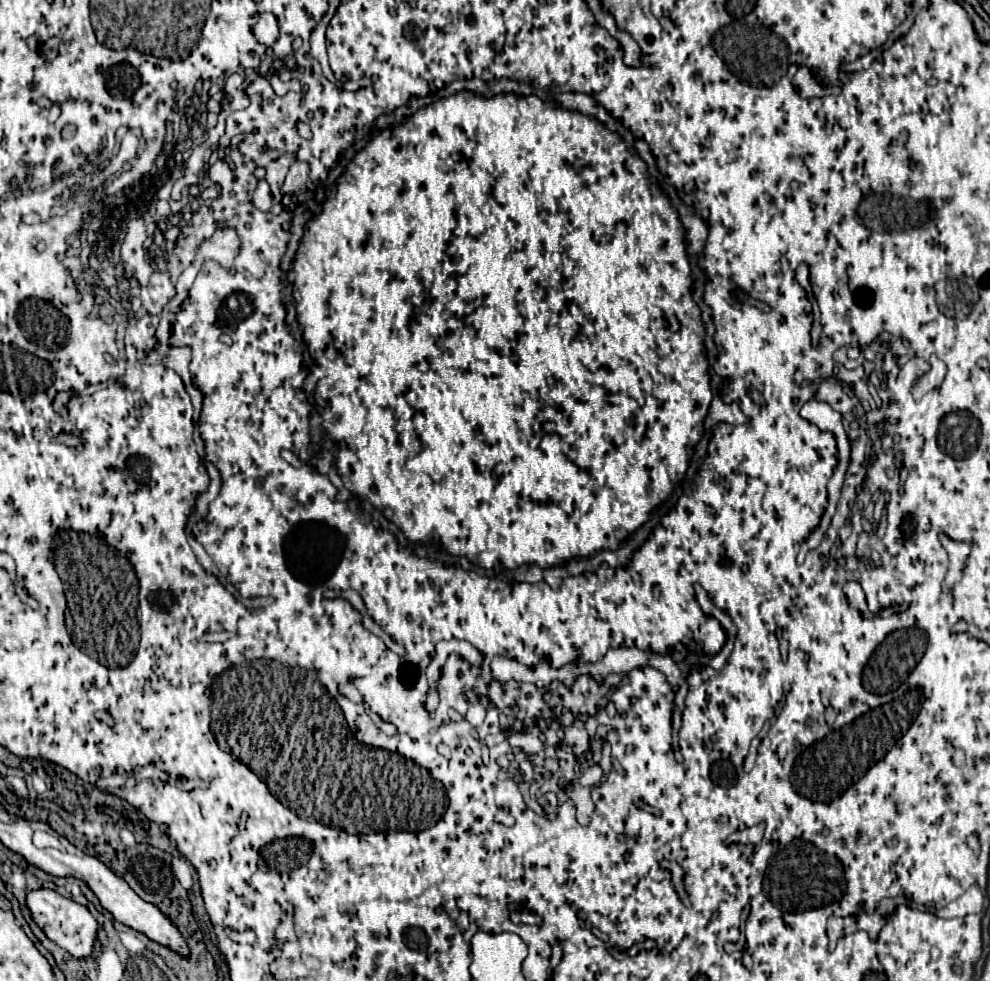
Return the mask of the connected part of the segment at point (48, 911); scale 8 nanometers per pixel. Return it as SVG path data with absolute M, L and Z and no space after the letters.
M37 889L27 893L27 907L35 923L45 931L45 935L51 941L55 941L59 947L63 947L77 959L91 957L95 941L97 941L97 919L89 913L85 905L75 903L73 899L67 899L53 889Z

